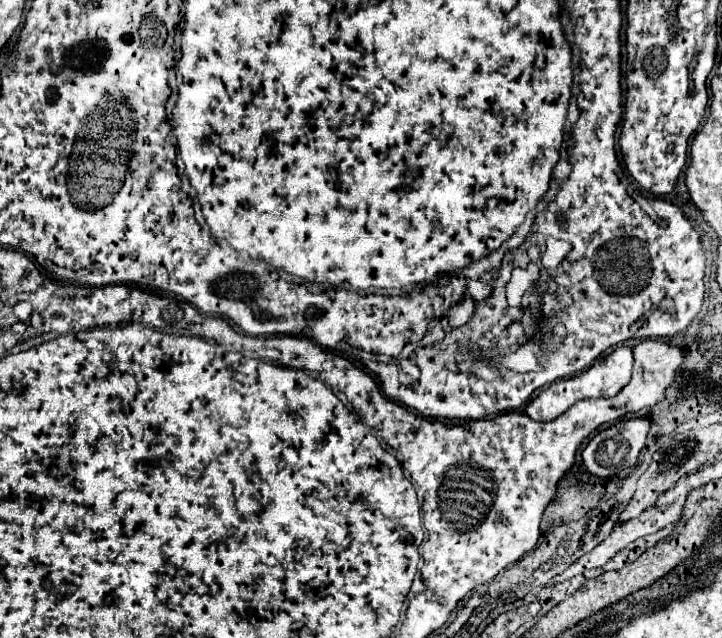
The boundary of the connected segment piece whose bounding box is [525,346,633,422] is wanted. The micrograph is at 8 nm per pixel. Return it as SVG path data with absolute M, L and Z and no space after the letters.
M621 346L621 348L613 350L609 356L597 360L593 366L583 370L581 374L567 378L567 380L553 382L551 386L543 388L541 394L533 402L529 402L529 406L525 408L525 414L529 414L533 420L549 422L549 420L555 420L557 416L561 416L563 412L567 412L579 400L617 396L623 390L623 386L627 386L627 382L631 380L631 370L633 370L633 350L627 346Z

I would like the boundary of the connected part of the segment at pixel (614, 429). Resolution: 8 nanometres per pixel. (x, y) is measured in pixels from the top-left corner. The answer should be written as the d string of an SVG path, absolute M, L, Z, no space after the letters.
M629 418L629 420L621 420L601 432L597 432L589 440L589 444L585 446L585 450L581 454L587 470L595 476L605 478L605 476L615 476L621 470L633 468L637 464L637 456L639 456L641 448L645 446L645 438L647 438L649 428L651 428L651 422L647 418Z

